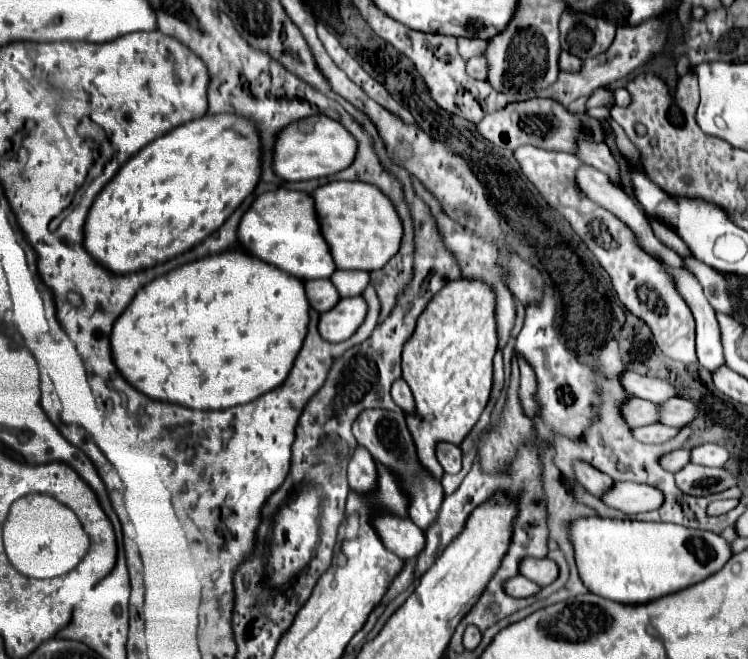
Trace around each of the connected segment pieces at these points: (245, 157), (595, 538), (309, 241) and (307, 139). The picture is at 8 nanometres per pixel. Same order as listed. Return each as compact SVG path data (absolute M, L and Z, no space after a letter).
M230 113L222 115L222 117L204 115L200 119L188 121L186 125L180 125L180 127L172 129L170 133L162 135L160 139L156 139L150 145L146 145L144 149L140 149L134 157L130 157L118 169L118 173L112 177L112 181L98 193L98 197L94 199L94 203L92 203L90 211L88 211L86 223L84 223L84 249L88 251L88 255L94 261L98 261L98 265L102 265L104 269L108 269L114 275L126 275L126 273L156 267L156 265L160 265L160 263L164 263L164 261L168 261L168 259L192 249L194 245L204 241L210 233L214 233L232 215L232 211L254 191L258 179L260 179L260 139L258 139L256 129L254 129L254 125L250 121L242 121L240 117L230 117Z
M582 517L568 525L568 539L574 547L574 559L582 583L590 593L626 605L650 603L664 595L678 593L690 585L714 575L732 557L730 545L716 533L688 529L674 523L642 523L632 519L608 519L608 517Z
M268 191L254 199L238 225L238 243L254 257L278 267L296 279L328 279L334 273L334 261L318 229L314 203L302 191Z
M312 115L298 119L276 135L274 141L274 157L272 167L274 173L284 181L308 181L318 177L328 177L332 173L338 173L350 165L356 153L354 137L334 119L326 115Z

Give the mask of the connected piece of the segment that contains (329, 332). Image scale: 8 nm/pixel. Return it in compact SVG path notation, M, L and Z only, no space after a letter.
M344 297L330 311L322 313L318 319L318 333L330 341L340 343L352 337L358 325L366 317L366 303L362 297Z

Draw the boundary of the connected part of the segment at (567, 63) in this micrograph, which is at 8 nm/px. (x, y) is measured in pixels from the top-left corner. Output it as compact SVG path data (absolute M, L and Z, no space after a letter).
M560 53L560 63L562 63L562 69L564 71L578 71L582 65L580 65L580 59L574 57L574 55L568 55L568 53Z

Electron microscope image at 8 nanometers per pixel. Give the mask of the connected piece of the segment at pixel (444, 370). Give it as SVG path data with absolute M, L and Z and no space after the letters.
M458 279L432 297L420 313L412 337L402 351L402 377L414 393L416 413L406 413L420 465L438 481L444 475L436 457L438 443L460 445L482 411L492 389L492 357L498 349L494 293L482 281Z

